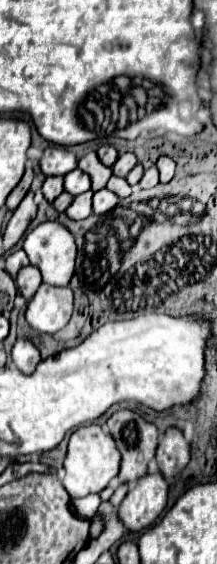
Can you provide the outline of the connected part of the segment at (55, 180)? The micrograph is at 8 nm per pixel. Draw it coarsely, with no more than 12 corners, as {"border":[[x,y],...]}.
{"border":[[48,176],[44,198],[54,202],[64,192],[64,176]]}

